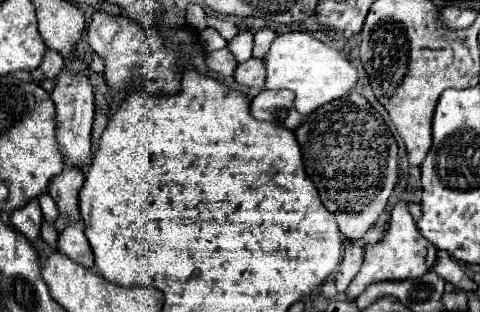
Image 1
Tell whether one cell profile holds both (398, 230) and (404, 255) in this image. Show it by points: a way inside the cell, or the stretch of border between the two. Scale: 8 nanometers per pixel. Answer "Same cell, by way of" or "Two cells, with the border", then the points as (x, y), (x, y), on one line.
Same cell, by way of (402, 253)

